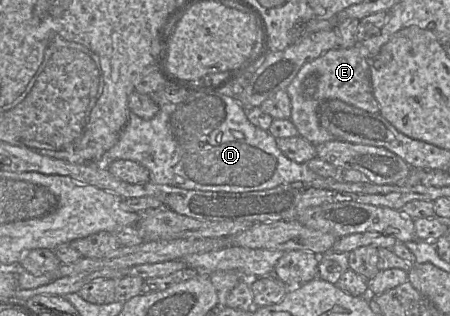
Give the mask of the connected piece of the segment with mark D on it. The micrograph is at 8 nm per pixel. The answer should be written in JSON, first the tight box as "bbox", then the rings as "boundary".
{"bbox":[98,92,323,193],"boundary":[[[217,92],[191,93],[177,104],[160,108],[151,119],[132,114],[117,143],[103,154],[98,165],[108,167],[115,160],[132,160],[146,167],[154,184],[166,184],[186,190],[241,193],[275,188],[294,182],[311,182],[323,178],[305,163],[287,158],[278,148],[276,139],[265,130],[254,126],[245,115],[241,103]]]}

